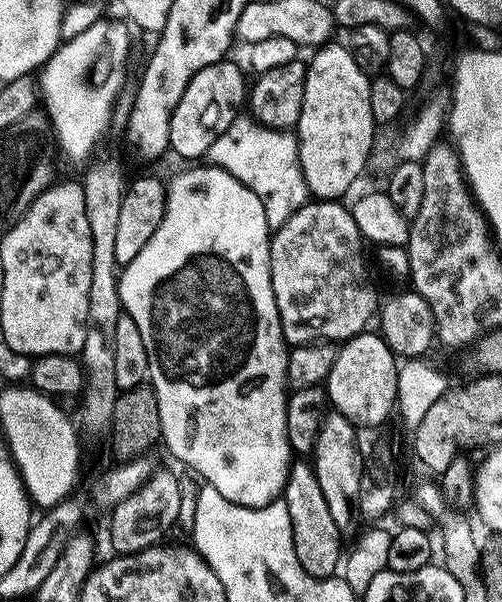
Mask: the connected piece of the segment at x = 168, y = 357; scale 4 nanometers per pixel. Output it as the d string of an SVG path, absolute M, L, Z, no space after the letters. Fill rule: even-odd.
M193 165L190 171L181 171L167 183L165 216L159 221L159 229L151 233L151 241L143 245L139 257L135 261L124 264L117 284L124 314L139 325L139 334L143 336L143 345L147 348L148 386L158 401L159 421L163 444L181 463L186 463L188 470L198 480L208 486L219 489L227 501L244 507L265 507L282 498L285 483L289 480L291 452L287 441L287 365L290 348L283 337L283 329L279 321L279 309L275 305L275 293L271 289L271 269L269 268L269 240L271 228L267 225L267 213L263 213L263 201L247 185L233 179L221 167Z

